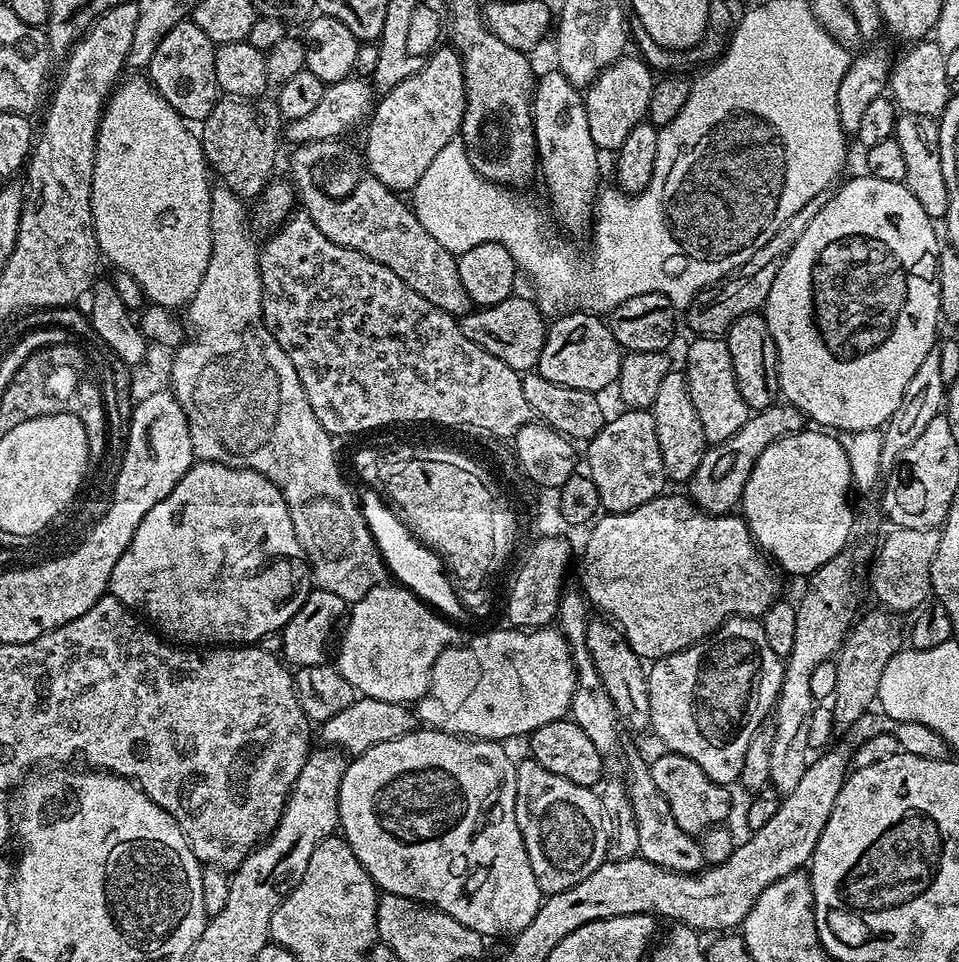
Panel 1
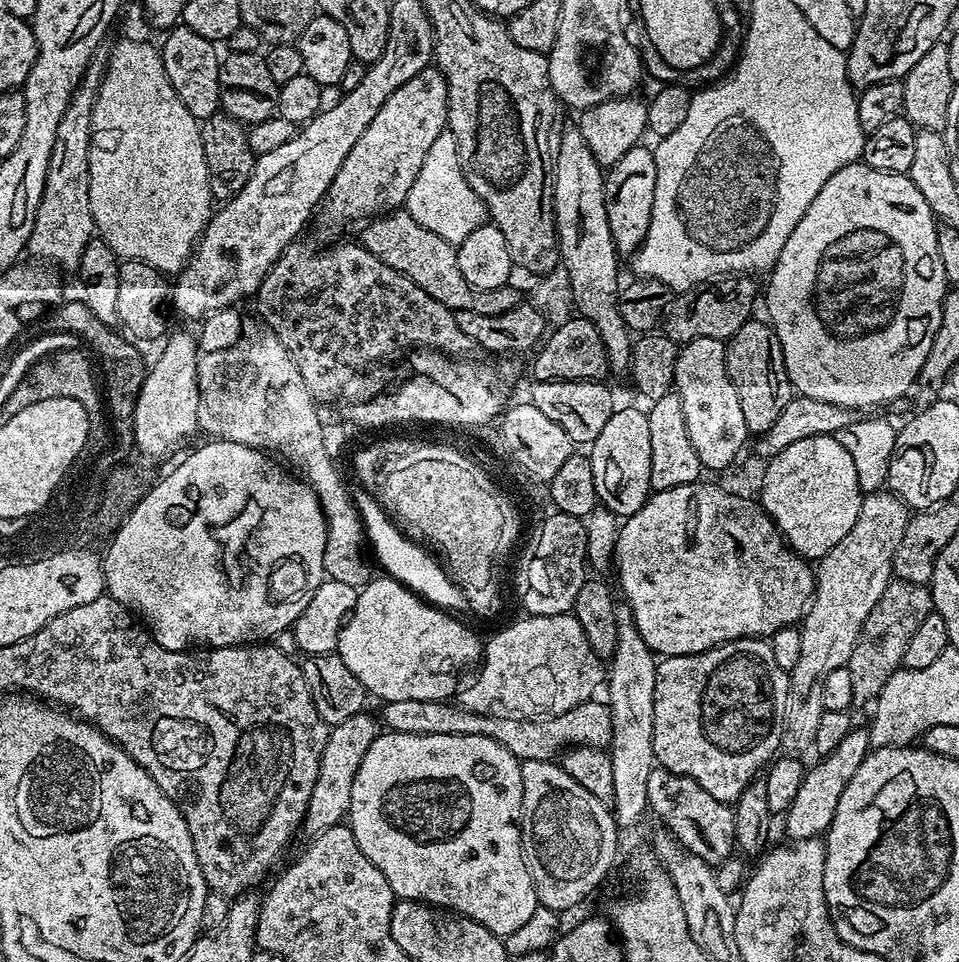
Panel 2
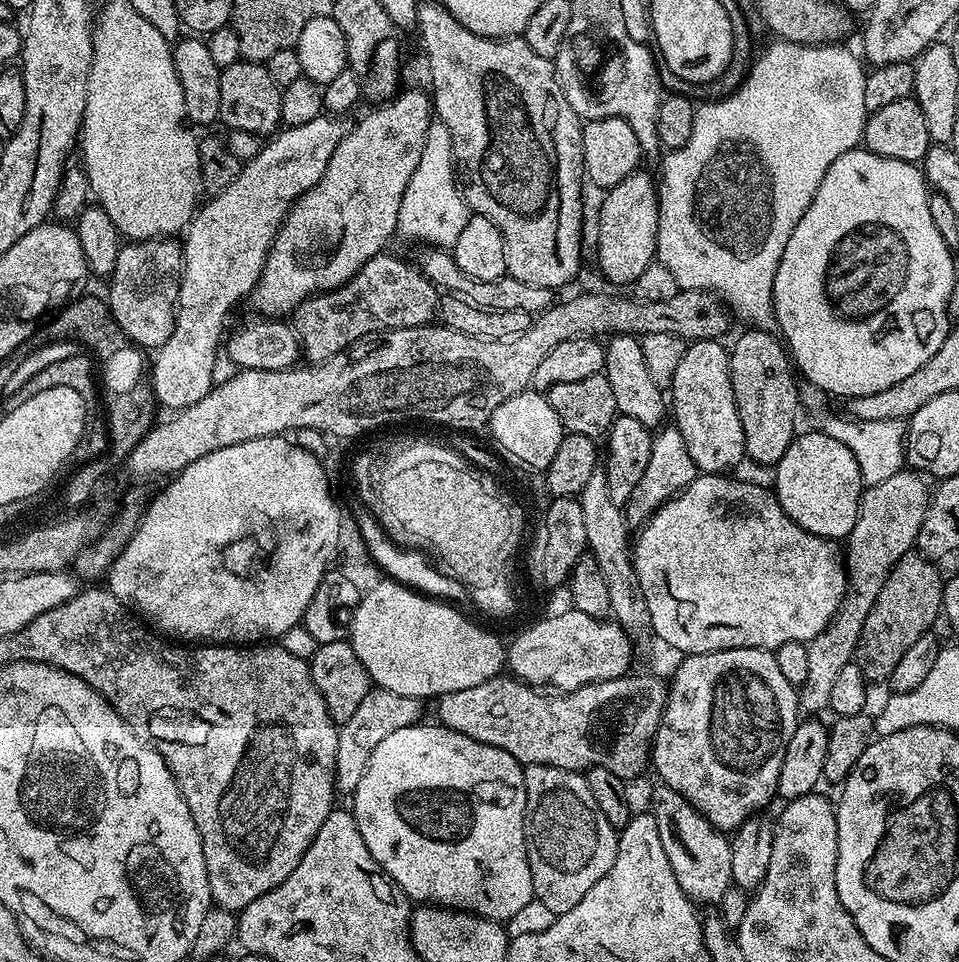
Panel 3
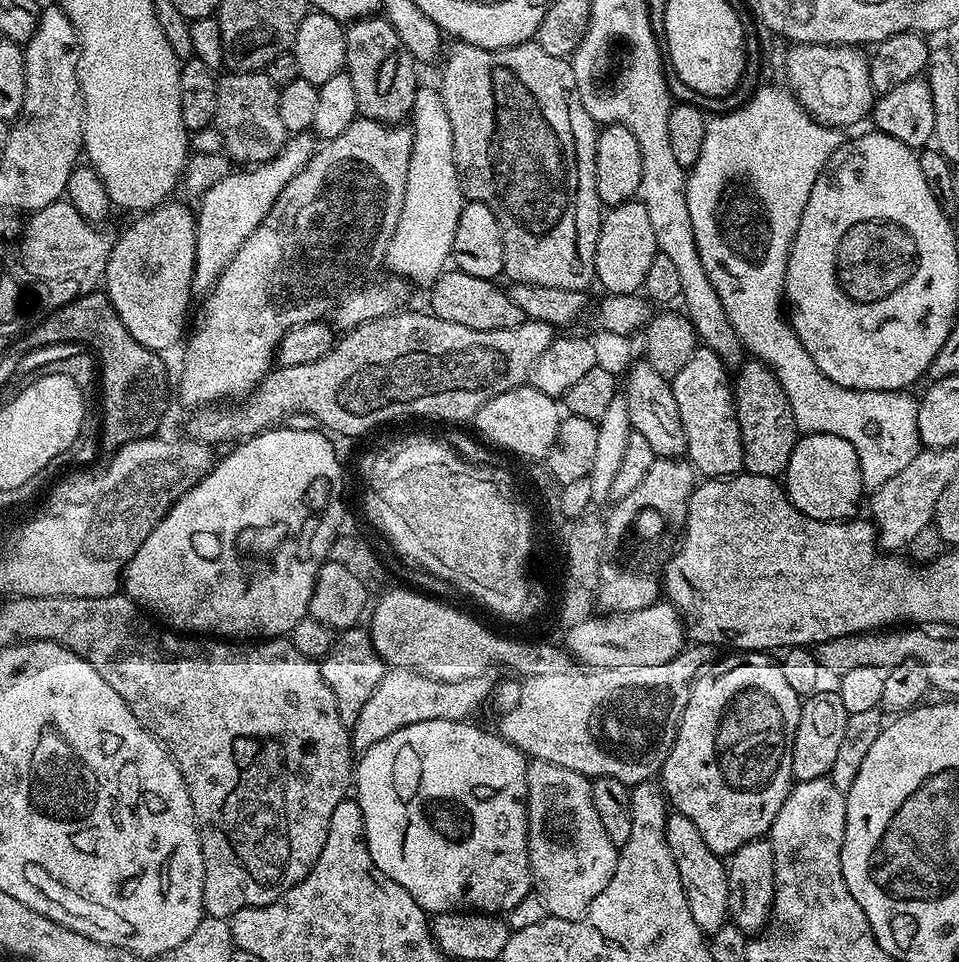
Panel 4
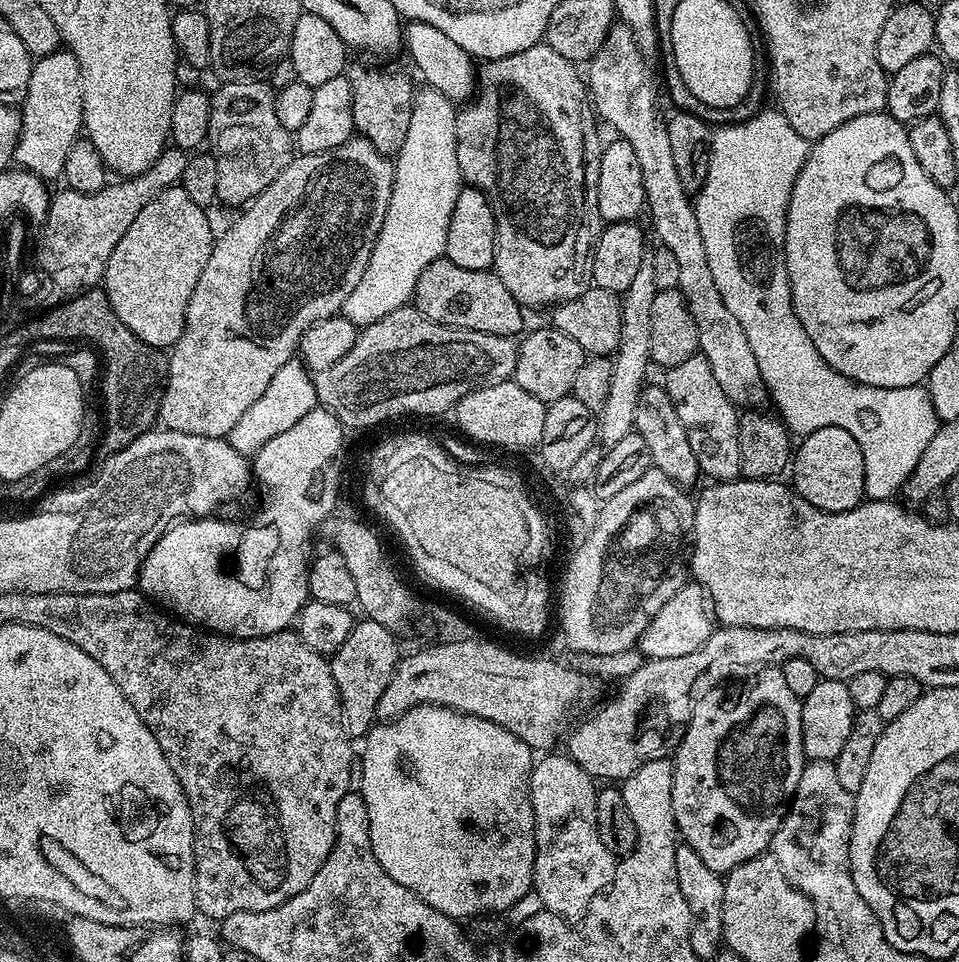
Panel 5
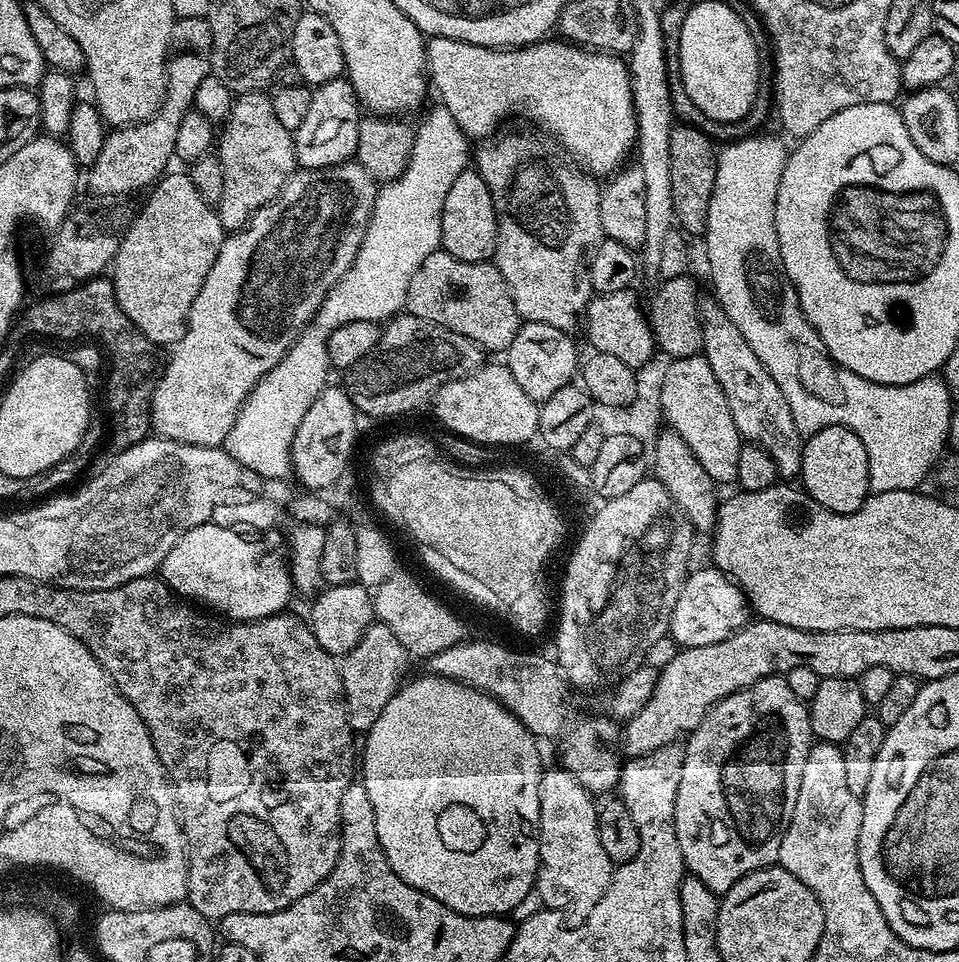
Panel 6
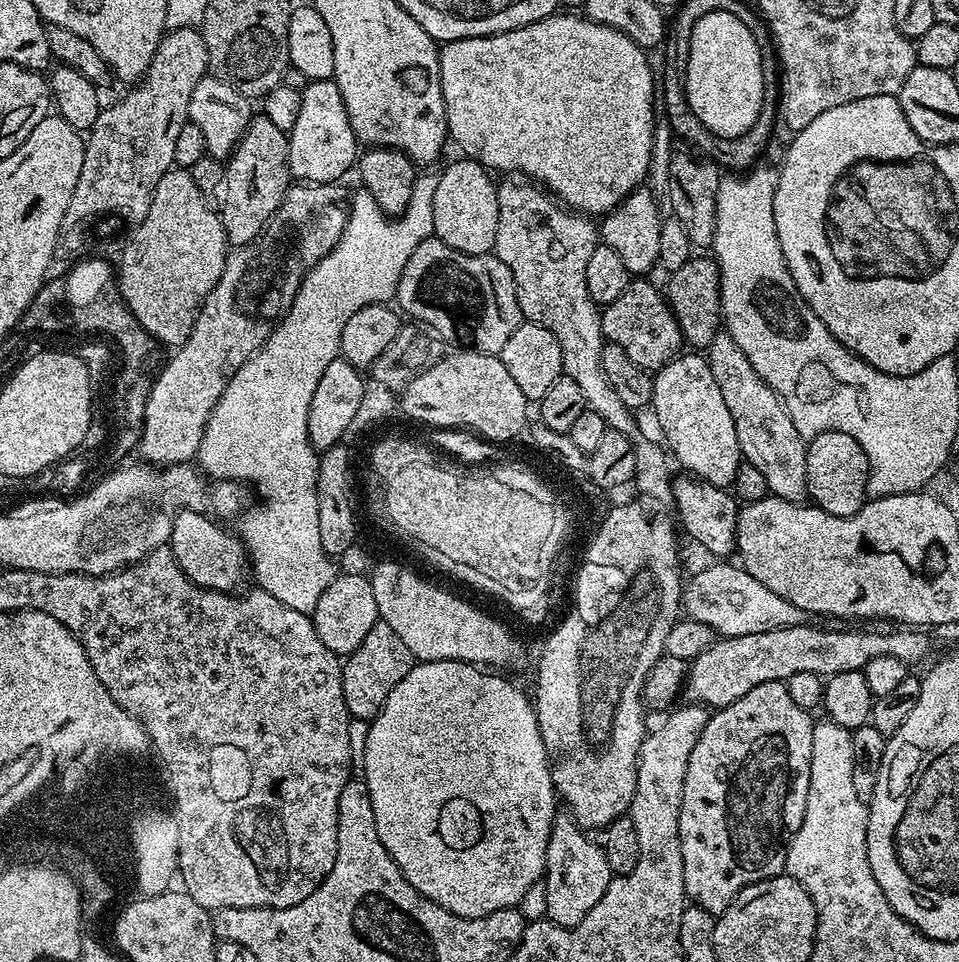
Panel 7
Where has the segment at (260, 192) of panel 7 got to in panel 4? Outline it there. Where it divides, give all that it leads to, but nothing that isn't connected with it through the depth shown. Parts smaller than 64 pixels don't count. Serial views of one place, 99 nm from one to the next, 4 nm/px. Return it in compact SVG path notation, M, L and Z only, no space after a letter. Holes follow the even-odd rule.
M267 71L234 72L221 75L216 81L218 110L214 127L224 139L223 151L240 166L255 166L273 160L285 144L290 133L278 118L278 94L280 89L270 82Z

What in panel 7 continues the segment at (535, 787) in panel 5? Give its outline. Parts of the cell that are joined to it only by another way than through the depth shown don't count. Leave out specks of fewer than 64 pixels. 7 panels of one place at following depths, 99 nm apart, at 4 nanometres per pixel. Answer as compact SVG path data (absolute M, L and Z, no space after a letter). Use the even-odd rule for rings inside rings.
M568 814L557 815L550 830L542 879L546 886L547 919L560 928L578 926L602 902L602 894L606 894L613 878L603 847L588 836L591 835Z

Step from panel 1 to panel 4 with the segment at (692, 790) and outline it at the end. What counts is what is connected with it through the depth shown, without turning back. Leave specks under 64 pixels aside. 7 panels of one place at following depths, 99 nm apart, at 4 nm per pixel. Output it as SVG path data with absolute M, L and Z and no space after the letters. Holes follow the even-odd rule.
M673 811L666 822L666 846L670 846L670 854L674 857L674 866L678 866L678 878L682 878L682 890L686 894L686 902L690 902L690 914L694 914L694 922L698 922L698 930L702 930L705 937L712 935L729 919L728 914L728 870L725 861L702 839L690 818L681 812Z

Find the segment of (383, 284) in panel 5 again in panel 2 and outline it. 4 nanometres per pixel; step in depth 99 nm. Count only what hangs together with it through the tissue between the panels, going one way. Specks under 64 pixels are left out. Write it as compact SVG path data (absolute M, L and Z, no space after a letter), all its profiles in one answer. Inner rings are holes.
M445 130L434 138L430 150L426 150L426 162L422 162L422 170L418 170L418 178L414 178L414 186L410 186L410 194L406 201L406 210L418 222L418 226L426 226L426 230L434 230L438 238L459 246L478 226L486 223L484 204L470 190L470 182L466 182L464 171L460 169L460 159L456 149L454 134Z

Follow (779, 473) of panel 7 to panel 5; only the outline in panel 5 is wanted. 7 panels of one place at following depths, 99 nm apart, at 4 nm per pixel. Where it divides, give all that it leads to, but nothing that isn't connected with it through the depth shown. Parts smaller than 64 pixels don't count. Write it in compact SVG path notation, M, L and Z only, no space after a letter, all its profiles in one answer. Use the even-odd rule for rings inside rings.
M623 22L613 23L612 28L608 32L608 37L602 42L602 46L597 52L592 55L592 59L587 61L586 64L586 87L590 97L591 107L594 109L595 115L601 121L604 120L613 128L615 135L619 139L630 142L630 146L634 146L634 154L638 154L638 162L642 165L642 178L646 186L646 198L648 203L646 205L647 215L652 215L652 226L656 230L656 236L659 243L666 249L674 254L674 258L678 261L678 288L683 296L686 298L686 306L690 310L690 314L694 318L694 326L698 326L698 342L700 343L698 352L706 358L706 362L710 362L710 370L714 370L714 378L718 382L718 386L722 386L722 391L726 393L726 398L730 398L730 402L735 404L737 409L740 410L756 410L761 407L760 404L763 400L769 399L768 388L764 384L762 378L762 370L758 370L758 361L754 358L754 350L750 350L750 341L746 339L746 334L742 331L742 326L738 322L738 318L734 318L734 314L730 314L730 309L726 306L726 302L722 302L722 294L718 294L718 286L714 286L714 274L710 274L710 262L706 262L706 242L702 242L702 230L698 230L698 218L696 217L696 209L694 207L693 199L690 194L685 191L682 186L682 180L678 178L678 170L674 167L674 154L670 154L670 138L668 137L667 123L662 119L660 120L660 112L656 109L656 88L652 85L652 76L648 73L648 64L646 61L645 53L641 52L639 46L636 45L636 39L631 30Z

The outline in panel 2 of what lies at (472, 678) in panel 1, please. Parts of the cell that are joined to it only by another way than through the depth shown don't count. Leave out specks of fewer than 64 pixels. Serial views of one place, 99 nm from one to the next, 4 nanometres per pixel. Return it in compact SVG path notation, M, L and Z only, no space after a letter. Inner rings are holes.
M525 615L523 619L486 640L476 677L459 689L458 700L463 707L491 713L501 704L505 713L543 718L566 714L566 710L593 699L599 688L601 691L606 680L605 661L590 646L586 630L575 615Z

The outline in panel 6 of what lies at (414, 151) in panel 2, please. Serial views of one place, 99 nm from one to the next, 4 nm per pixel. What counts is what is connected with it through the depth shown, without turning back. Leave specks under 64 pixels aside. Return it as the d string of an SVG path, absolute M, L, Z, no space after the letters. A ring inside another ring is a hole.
M355 159L325 168L300 168L288 177L279 194L266 206L259 208L243 228L225 235L222 246L218 250L218 258L214 258L214 266L210 266L210 274L206 274L206 282L202 282L202 290L198 290L198 298L194 298L194 306L190 306L186 334L182 334L182 338L171 349L172 357L170 355L167 357L164 372L154 390L151 431L157 437L194 446L218 448L223 445L234 426L240 407L244 405L244 399L252 393L256 383L288 353L290 346L298 339L304 327L316 317L316 311L322 306L326 294L340 281L342 274L350 270L362 244L366 226L370 222L377 191L377 180L370 174L366 174L366 170L362 170L362 166L356 163Z

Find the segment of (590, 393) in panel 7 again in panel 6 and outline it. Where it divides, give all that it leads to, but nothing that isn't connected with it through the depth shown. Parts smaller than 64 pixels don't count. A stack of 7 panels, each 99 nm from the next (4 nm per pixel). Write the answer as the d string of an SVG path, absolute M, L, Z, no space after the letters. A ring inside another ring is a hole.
M493 134L474 148L474 168L494 198L496 211L496 255L494 263L518 310L521 321L546 322L566 333L581 323L594 293L590 282L590 262L604 236L598 218L601 185L577 161L569 158L551 139L523 140L520 136Z

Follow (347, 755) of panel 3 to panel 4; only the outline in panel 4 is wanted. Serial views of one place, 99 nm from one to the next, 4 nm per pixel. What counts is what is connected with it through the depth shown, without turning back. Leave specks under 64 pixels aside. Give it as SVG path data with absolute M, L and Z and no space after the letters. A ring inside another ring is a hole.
M392 668L385 671L382 682L370 694L366 706L358 713L358 722L350 729L352 747L357 753L365 752L374 742L390 738L394 730L414 726L418 722L431 720L467 721L483 704L489 703L494 692L494 683L488 674L462 678L458 682L442 682L429 676L412 672L408 668Z

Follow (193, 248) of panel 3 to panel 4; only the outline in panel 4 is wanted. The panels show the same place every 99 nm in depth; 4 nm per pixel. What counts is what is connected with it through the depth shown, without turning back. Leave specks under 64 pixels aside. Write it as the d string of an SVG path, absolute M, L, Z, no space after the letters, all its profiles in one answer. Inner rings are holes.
M311 131L289 135L288 143L285 144L284 149L273 160L267 160L264 164L257 164L247 170L229 171L228 176L222 178L222 182L216 183L211 190L206 190L204 196L199 197L200 212L198 208L195 213L196 261L194 262L194 278L192 279L193 293L207 294L212 291L212 287L218 282L218 278L224 273L226 266L234 258L234 254L238 254L242 242L246 242L246 238L250 238L250 234L254 234L254 230L258 230L262 218L266 218L266 214L270 214L278 194L282 194L284 187L302 171L306 166L306 162L310 162L310 158L315 154L317 147L317 141Z

